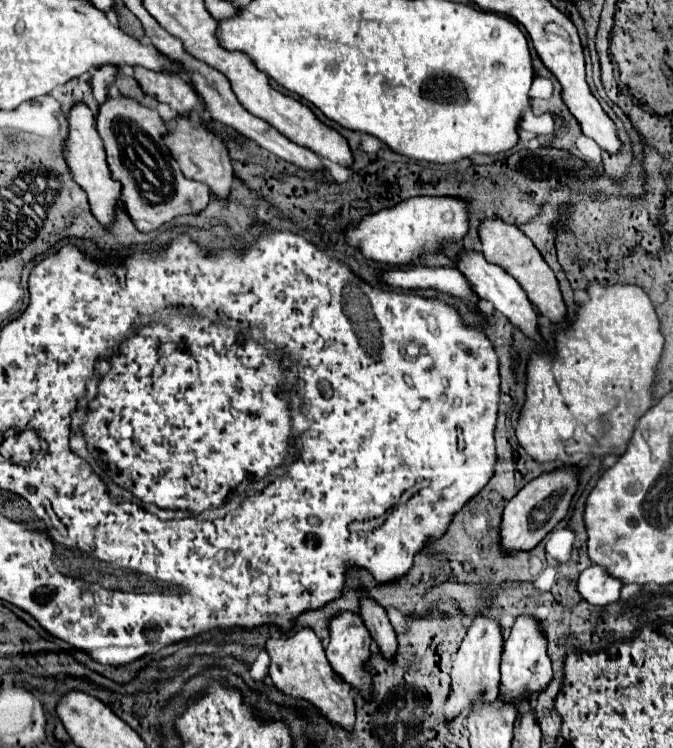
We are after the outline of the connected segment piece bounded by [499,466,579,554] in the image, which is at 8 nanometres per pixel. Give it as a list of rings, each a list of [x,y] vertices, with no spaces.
[[[563,466],[553,474],[541,474],[537,480],[531,480],[525,488],[521,488],[513,500],[509,500],[499,528],[503,552],[529,552],[555,528],[555,524],[567,514],[571,498],[577,490],[577,472],[577,468],[573,470],[571,466]]]

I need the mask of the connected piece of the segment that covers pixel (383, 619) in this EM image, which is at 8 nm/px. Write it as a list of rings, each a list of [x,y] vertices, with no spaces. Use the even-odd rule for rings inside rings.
[[[363,594],[363,598],[361,598],[361,618],[363,618],[373,642],[377,644],[379,652],[383,656],[395,656],[395,652],[397,652],[395,630],[389,622],[385,610],[381,606],[377,606],[367,594]]]

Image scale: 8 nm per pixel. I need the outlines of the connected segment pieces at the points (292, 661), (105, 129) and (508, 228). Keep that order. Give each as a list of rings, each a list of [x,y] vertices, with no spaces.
[[[301,628],[293,636],[291,636],[291,632],[287,632],[287,634],[281,634],[279,638],[267,640],[267,654],[271,656],[269,676],[275,684],[275,688],[279,688],[281,692],[285,692],[293,698],[307,700],[333,726],[353,732],[355,702],[351,696],[351,686],[333,672],[331,664],[325,658],[325,648],[313,630]]]
[[[107,96],[105,104],[99,106],[97,132],[105,142],[113,180],[121,184],[123,208],[141,232],[151,232],[175,216],[199,214],[209,204],[211,190],[201,182],[185,178],[177,160],[169,154],[161,138],[165,124],[157,110],[149,110],[127,96]]]
[[[497,218],[481,220],[479,240],[483,244],[485,258],[501,266],[505,272],[509,272],[519,282],[519,286],[525,290],[531,304],[535,304],[543,316],[547,316],[551,322],[559,322],[565,318],[567,310],[565,310],[565,302],[563,302],[553,270],[547,266],[547,262],[543,260],[539,250],[533,246],[533,242],[515,224],[505,224],[503,220],[497,220]]]

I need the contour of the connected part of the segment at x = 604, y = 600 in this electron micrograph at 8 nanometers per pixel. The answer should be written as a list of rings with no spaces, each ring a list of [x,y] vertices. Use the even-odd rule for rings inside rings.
[[[589,566],[579,574],[577,580],[577,592],[581,598],[593,606],[607,606],[611,602],[619,600],[621,582],[613,576],[609,576],[603,568]]]

